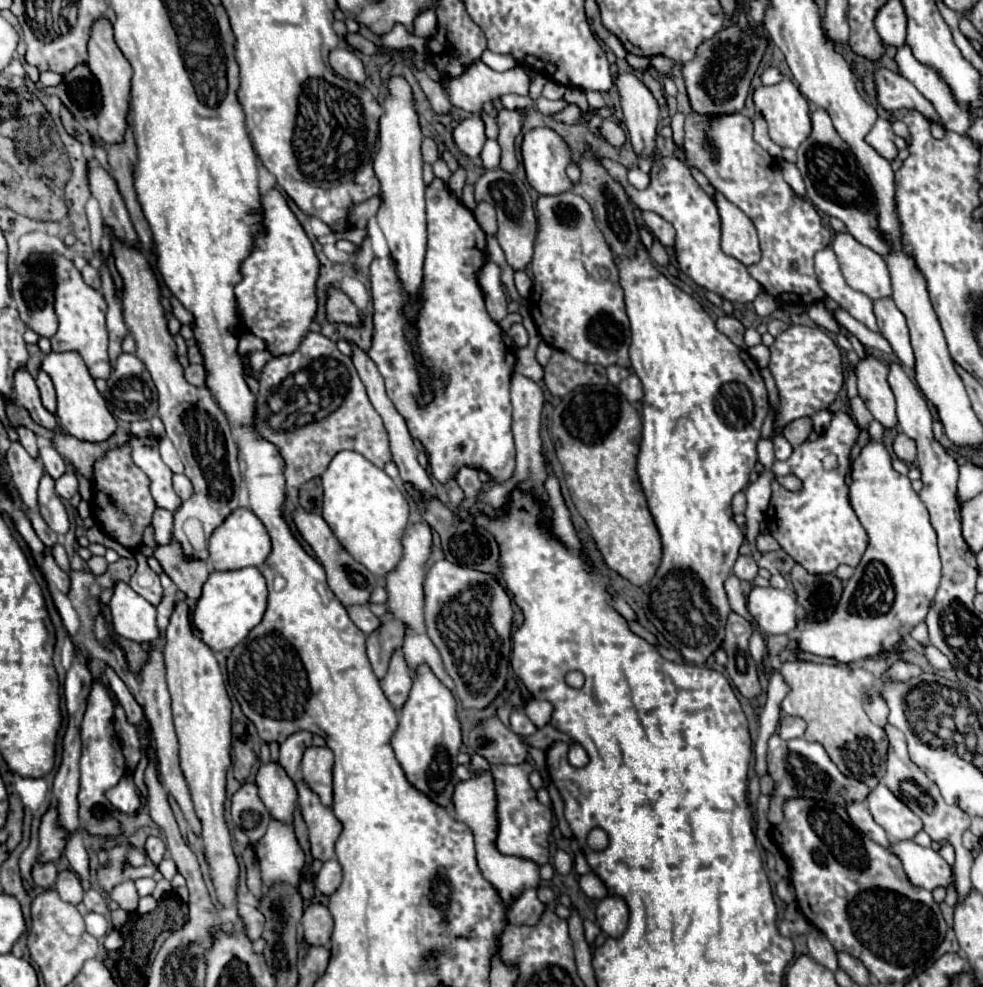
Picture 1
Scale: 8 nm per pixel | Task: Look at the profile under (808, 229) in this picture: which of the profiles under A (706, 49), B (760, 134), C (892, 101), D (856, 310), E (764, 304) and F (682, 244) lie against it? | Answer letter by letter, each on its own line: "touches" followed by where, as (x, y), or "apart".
A: touches (715, 115)
B: touches (759, 144)
C: apart
D: touches (814, 270)
E: touches (772, 296)
F: touches (754, 278)

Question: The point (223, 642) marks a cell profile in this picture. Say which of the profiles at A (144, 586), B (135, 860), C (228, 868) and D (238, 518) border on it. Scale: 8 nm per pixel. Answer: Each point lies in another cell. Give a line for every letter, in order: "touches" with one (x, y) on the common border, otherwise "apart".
A: apart
B: apart
C: touches (198, 633)
D: touches (234, 568)

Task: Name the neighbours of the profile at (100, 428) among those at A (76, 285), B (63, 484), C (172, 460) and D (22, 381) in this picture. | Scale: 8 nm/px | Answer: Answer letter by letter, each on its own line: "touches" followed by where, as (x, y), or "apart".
A: touches (81, 358)
B: apart
C: apart
D: touches (56, 419)

